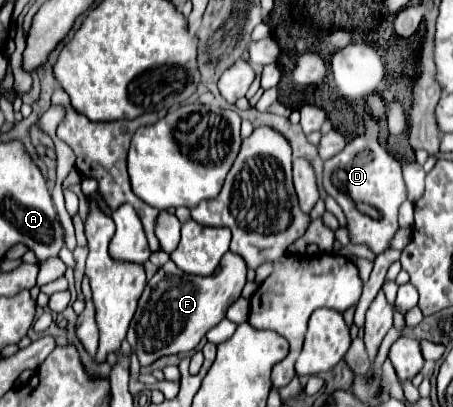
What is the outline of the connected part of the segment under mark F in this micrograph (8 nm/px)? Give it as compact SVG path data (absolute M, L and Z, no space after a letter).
M228 252L220 268L212 276L190 276L166 262L146 284L138 310L128 328L128 344L138 356L140 366L150 366L162 356L194 350L210 328L214 328L224 316L228 306L238 300L246 284L246 264L238 254Z

